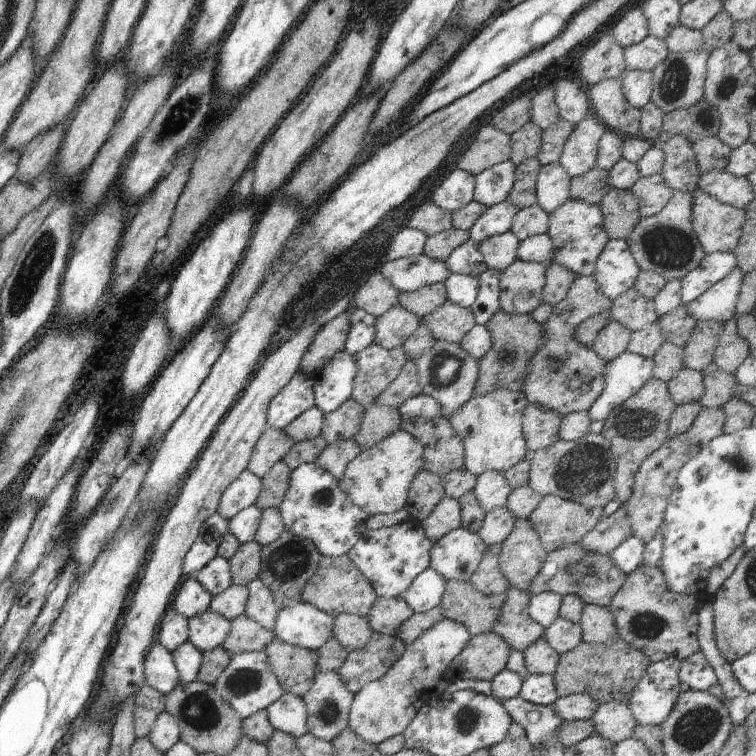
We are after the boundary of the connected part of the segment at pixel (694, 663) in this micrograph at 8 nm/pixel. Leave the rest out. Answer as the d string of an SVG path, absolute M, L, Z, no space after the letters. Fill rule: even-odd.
M699 650L686 660L681 660L678 674L684 689L709 692L712 696L724 700L724 692L720 688L716 673L707 664L702 651Z

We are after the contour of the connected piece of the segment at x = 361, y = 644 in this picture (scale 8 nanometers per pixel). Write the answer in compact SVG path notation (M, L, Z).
M342 613L333 618L333 633L335 639L351 653L364 648L374 632L367 619Z

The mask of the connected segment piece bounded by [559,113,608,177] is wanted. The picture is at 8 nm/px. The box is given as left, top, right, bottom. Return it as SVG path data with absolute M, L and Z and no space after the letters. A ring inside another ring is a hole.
M592 113L574 125L559 160L571 177L582 176L597 166L599 140L607 129Z

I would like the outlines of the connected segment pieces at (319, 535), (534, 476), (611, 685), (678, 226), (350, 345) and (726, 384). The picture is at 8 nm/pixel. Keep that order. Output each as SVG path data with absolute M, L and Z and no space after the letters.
M315 462L301 464L291 471L290 486L279 509L285 530L311 540L324 557L347 555L367 529L369 518L342 492L339 481Z
M588 432L572 442L559 439L546 448L531 452L529 457L529 487L542 497L558 496L589 509L603 509L608 502L616 499L616 461L610 441L600 433Z
M617 637L604 643L582 641L576 648L560 655L560 660L553 674L556 692L559 697L589 694L598 705L617 700L628 705L632 691L648 668L651 660L639 650Z
M673 191L670 202L656 216L641 217L627 243L641 270L656 272L667 282L681 281L707 255L692 226L692 193Z
M352 305L344 314L348 314L348 320L350 320L350 332L348 332L345 342L345 351L354 355L374 343L376 319L375 316L368 314L366 310Z
M714 362L703 372L703 384L705 391L699 403L704 409L720 409L737 394L738 382L734 374L724 372Z

